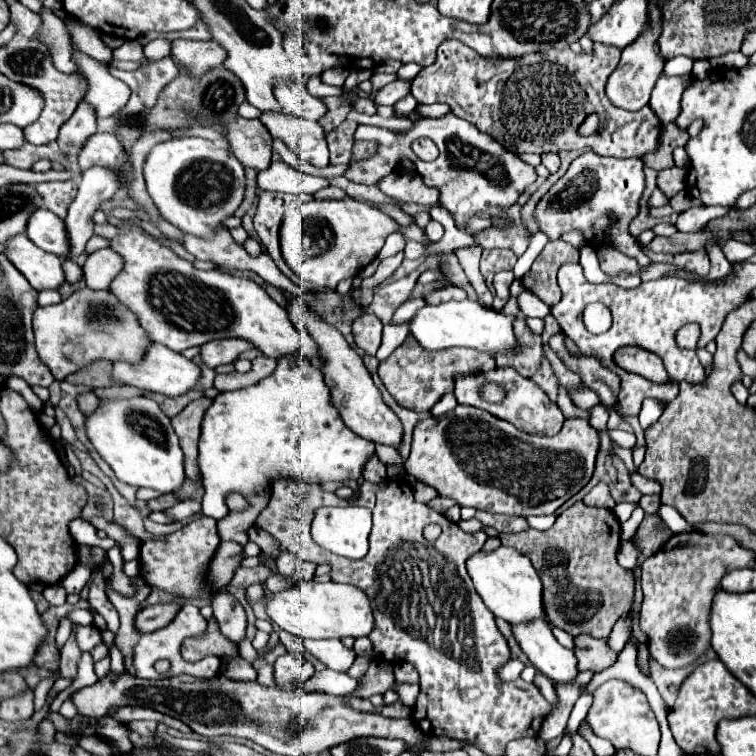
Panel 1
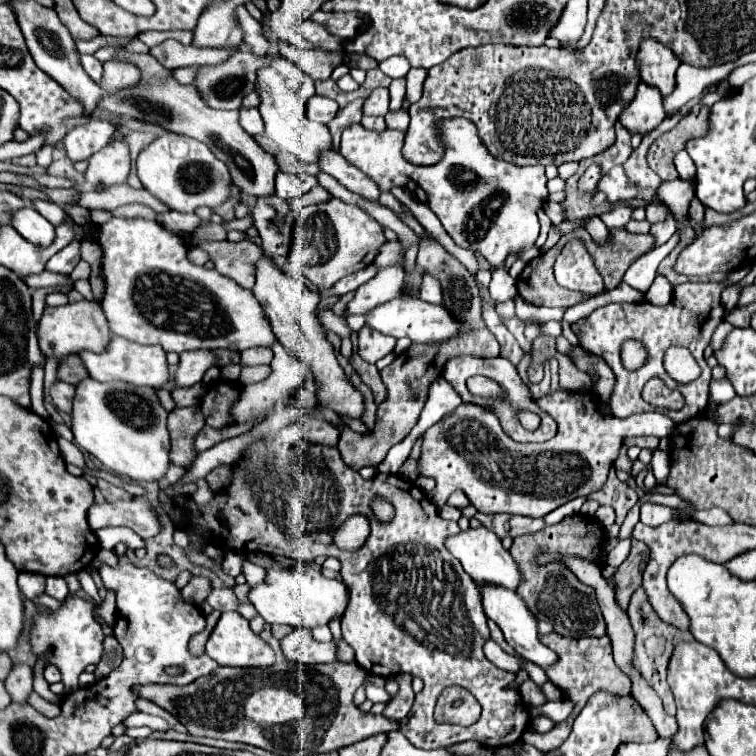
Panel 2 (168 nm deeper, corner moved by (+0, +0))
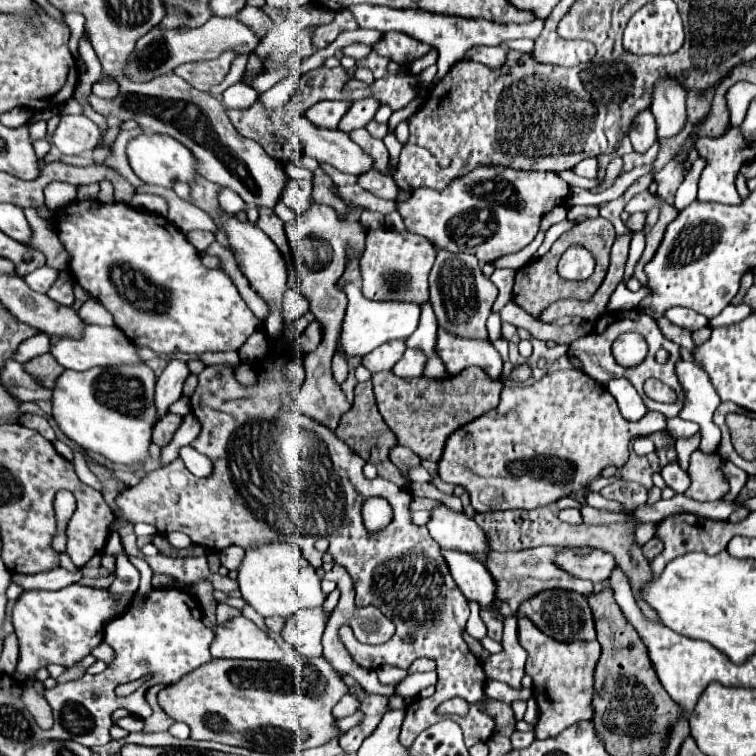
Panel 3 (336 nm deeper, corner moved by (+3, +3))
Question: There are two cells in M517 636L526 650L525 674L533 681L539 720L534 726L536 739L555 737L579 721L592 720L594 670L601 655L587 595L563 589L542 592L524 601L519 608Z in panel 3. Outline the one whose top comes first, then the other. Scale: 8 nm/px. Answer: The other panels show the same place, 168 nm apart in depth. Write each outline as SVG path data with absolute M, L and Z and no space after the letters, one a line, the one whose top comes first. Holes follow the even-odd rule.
M563 589L542 592L522 603L519 608L519 616L528 617L544 633L544 636L552 637L556 641L573 643L573 641L597 640L593 616L591 616L590 606L587 604L587 595L585 594Z
M519 616L517 636L520 646L526 650L525 674L533 681L533 696L538 703L539 720L534 726L536 739L555 737L564 729L579 721L592 720L594 708L594 670L601 655L601 645L597 640L564 643L544 633L528 619Z

